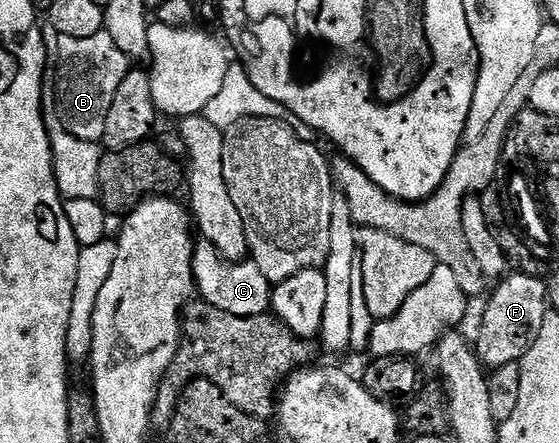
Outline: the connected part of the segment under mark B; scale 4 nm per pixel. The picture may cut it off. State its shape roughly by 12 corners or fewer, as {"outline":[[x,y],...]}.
{"outline":[[103,29],[59,36],[52,110],[97,144],[132,61]]}

